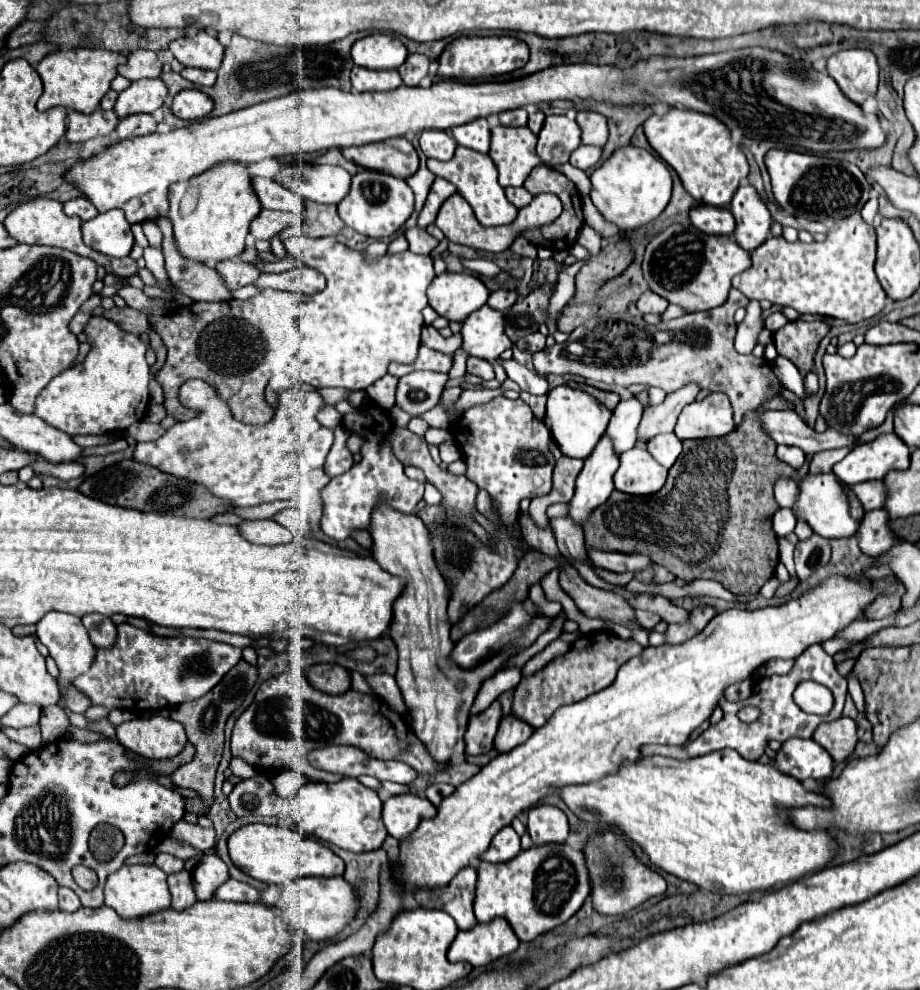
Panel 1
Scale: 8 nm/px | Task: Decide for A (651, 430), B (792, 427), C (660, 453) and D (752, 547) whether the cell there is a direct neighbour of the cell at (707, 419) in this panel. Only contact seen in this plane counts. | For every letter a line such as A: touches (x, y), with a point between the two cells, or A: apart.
A: touches (680, 412)
B: apart
C: touches (677, 437)
D: touches (710, 437)

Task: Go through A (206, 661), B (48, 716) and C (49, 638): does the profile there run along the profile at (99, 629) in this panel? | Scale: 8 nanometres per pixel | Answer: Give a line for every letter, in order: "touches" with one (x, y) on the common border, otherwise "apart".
A: touches (112, 644)
B: apart
C: touches (87, 633)

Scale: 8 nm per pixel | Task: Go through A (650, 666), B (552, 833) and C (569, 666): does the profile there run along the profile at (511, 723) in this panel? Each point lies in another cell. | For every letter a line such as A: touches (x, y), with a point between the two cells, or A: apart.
A: touches (520, 744)
B: apart
C: touches (523, 719)

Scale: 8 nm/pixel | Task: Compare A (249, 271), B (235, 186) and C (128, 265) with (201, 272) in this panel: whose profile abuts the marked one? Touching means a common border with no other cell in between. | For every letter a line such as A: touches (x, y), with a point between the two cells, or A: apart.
A: touches (223, 279)
B: touches (176, 246)
C: apart

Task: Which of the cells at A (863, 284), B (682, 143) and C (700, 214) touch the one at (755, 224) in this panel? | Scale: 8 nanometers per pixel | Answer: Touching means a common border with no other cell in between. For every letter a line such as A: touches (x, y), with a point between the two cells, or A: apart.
A: touches (760, 244)
B: touches (735, 192)
C: touches (734, 220)

